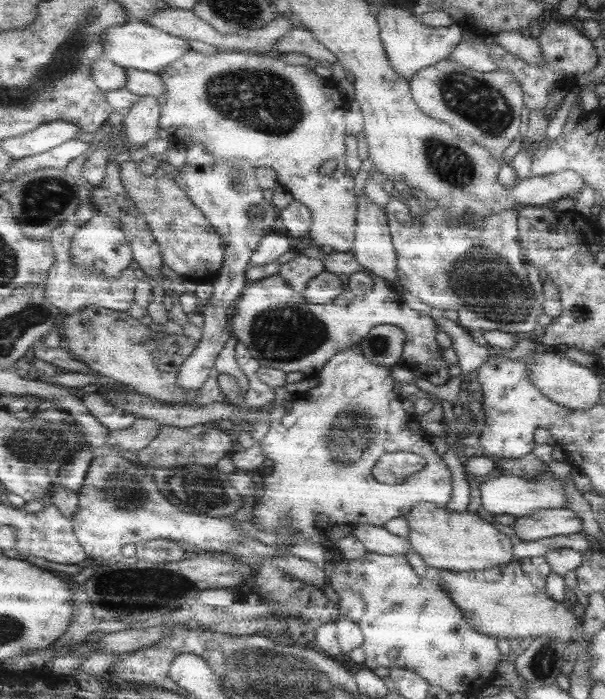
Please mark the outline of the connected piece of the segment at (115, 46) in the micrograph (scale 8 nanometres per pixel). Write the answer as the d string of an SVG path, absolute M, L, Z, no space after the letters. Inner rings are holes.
M132 20L128 24L115 26L107 32L104 57L126 69L160 74L164 69L184 58L191 50L192 46L185 38L164 32L154 25Z

